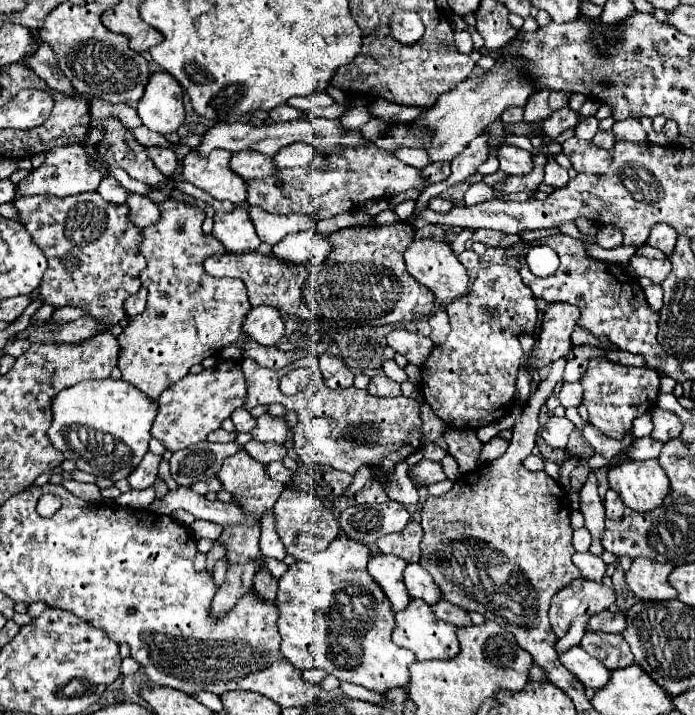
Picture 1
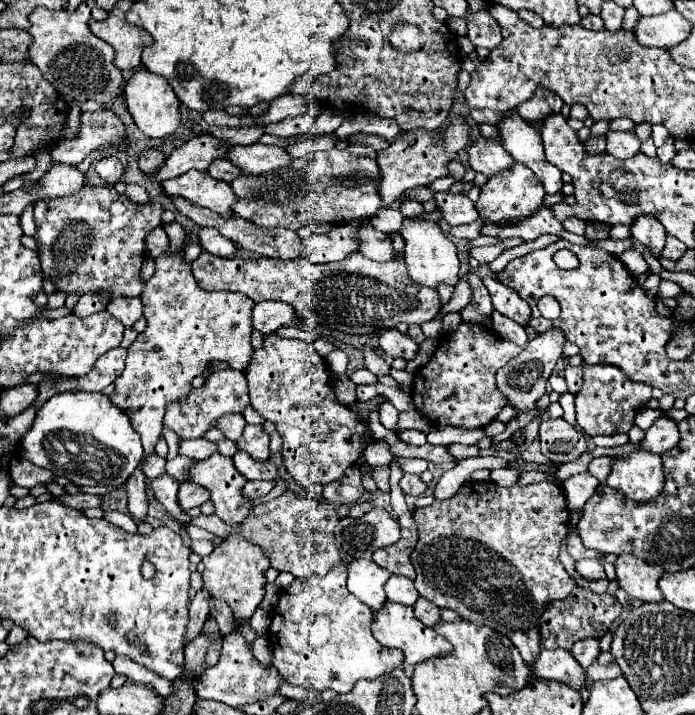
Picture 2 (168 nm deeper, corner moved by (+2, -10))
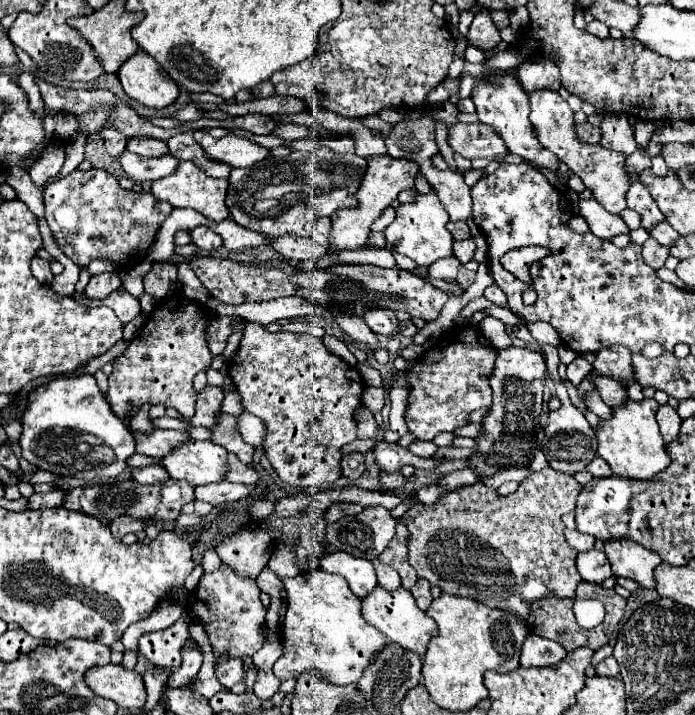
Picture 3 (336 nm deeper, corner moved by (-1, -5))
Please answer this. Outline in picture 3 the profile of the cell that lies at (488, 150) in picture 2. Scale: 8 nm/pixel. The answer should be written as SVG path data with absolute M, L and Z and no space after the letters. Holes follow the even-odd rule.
M480 122L476 124L460 124L448 128L448 144L450 148L464 156L464 158L496 158L498 154L504 154L504 142L500 142L500 136Z

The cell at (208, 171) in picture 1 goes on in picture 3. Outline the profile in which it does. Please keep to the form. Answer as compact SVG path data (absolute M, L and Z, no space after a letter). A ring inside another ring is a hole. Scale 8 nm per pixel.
M180 162L170 176L164 176L164 178L152 182L150 190L158 200L166 200L174 208L192 208L212 222L222 222L228 218L228 208L224 204L226 188L228 188L228 180L212 180L194 162Z

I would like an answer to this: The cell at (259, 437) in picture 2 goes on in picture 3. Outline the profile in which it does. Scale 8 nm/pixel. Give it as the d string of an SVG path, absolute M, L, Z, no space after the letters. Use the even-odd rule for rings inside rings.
M224 412L218 414L216 424L210 428L210 432L212 432L210 442L224 446L228 452L234 452L242 464L252 464L254 448L248 446L248 444L240 438L240 434L238 434L234 422L236 422L234 416L224 414Z

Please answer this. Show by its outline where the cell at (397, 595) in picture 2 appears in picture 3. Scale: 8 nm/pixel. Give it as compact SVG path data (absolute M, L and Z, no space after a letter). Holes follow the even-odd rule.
M378 558L372 560L374 568L376 568L376 576L380 580L380 586L386 590L396 590L400 588L400 578L396 578L396 570L392 570L390 566L384 566Z

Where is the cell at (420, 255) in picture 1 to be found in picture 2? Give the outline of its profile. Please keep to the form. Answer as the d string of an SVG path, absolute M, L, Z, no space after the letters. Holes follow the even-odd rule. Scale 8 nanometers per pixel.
M405 219L401 227L401 235L405 239L405 261L409 269L409 277L417 285L425 285L431 289L437 289L441 283L449 287L457 287L459 283L459 259L457 259L457 247L451 239L447 239L439 225L427 223L427 221L415 221L415 219Z

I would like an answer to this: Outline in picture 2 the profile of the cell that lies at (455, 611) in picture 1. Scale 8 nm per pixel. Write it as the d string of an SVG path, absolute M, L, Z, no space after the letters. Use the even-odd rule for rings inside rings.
M423 597L421 601L417 601L415 617L423 621L427 627L433 627L437 621L441 621L441 609L437 609L433 603L429 603L429 599Z

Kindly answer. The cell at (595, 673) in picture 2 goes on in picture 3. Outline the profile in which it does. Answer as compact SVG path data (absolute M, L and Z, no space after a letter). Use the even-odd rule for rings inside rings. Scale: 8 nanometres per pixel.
M614 656L602 660L602 662L596 666L596 674L598 674L598 676L618 676L618 674L620 674L620 668L618 668L618 662L614 660Z

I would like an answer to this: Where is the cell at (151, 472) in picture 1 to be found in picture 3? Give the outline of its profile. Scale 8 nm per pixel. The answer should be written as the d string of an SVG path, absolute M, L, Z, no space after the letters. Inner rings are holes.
M180 294L164 302L164 310L152 312L142 332L130 342L128 350L114 360L108 404L116 416L126 418L132 408L138 408L144 402L175 408L185 417L194 414L196 390L192 380L200 370L208 370L212 360L206 344L204 314L206 312L198 304L188 302Z

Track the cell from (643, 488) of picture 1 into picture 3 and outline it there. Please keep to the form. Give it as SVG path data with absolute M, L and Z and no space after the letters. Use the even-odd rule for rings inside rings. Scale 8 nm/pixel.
M644 398L640 402L624 400L622 406L612 408L612 416L608 420L598 422L598 454L610 464L614 474L636 480L648 480L668 466L670 456L666 454L664 440L660 438L660 430L656 426L656 410L658 402L654 402L654 398Z

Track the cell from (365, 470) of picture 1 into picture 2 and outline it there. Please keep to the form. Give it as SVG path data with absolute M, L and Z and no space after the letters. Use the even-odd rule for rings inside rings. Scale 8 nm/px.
M373 441L365 453L365 467L361 467L361 471L365 473L373 473L375 467L379 465L389 465L393 461L393 455L389 455L389 445L385 441Z

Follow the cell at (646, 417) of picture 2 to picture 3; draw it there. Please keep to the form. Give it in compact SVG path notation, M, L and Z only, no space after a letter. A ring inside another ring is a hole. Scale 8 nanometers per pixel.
M594 376L592 384L596 386L600 398L608 404L608 406L620 406L620 402L624 402L626 390L620 386L620 382L616 382L614 378L608 376Z

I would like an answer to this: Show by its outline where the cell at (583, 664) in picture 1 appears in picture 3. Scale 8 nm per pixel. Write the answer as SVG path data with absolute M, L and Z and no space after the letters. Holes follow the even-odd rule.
M528 634L522 652L520 652L520 666L522 668L542 668L542 666L552 666L564 658L566 650L562 650L560 644L552 640L544 640L536 634Z

